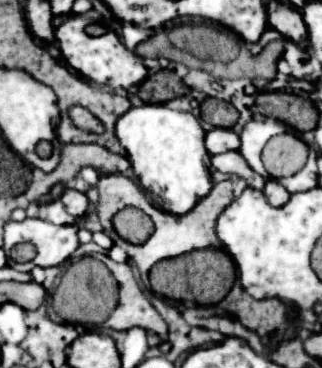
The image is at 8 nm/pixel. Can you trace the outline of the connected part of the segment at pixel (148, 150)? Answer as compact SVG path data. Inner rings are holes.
M166 105L134 107L118 119L116 135L128 153L140 187L164 211L186 215L212 191L210 155L204 147L206 131L192 113L172 111Z

